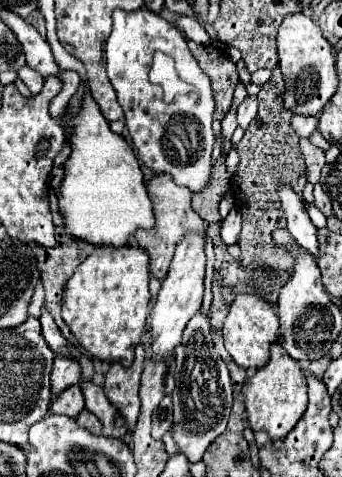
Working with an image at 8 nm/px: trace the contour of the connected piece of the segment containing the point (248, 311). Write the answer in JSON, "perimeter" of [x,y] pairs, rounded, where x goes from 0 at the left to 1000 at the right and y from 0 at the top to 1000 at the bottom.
{"perimeter":[[[696,618],[649,686],[649,706],[661,736],[678,744],[684,761],[713,774],[760,774],[789,757],[789,727],[813,706],[813,660],[807,652],[749,618]]]}

